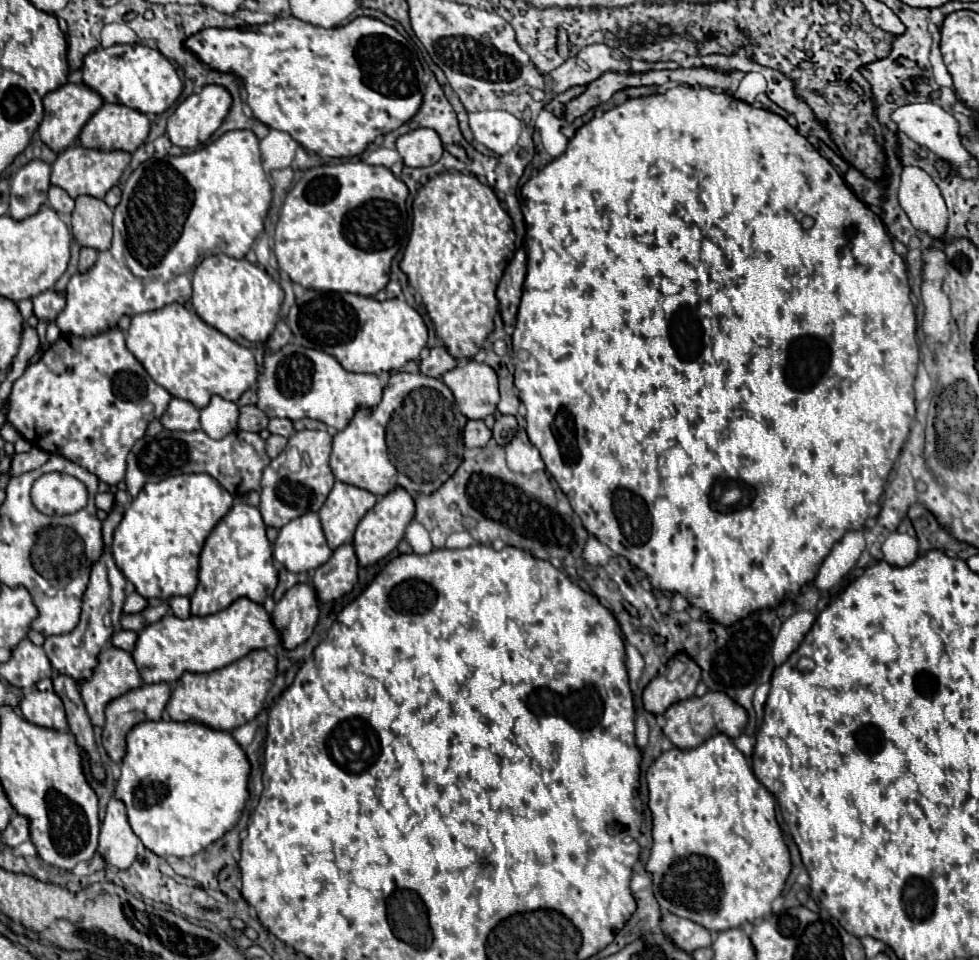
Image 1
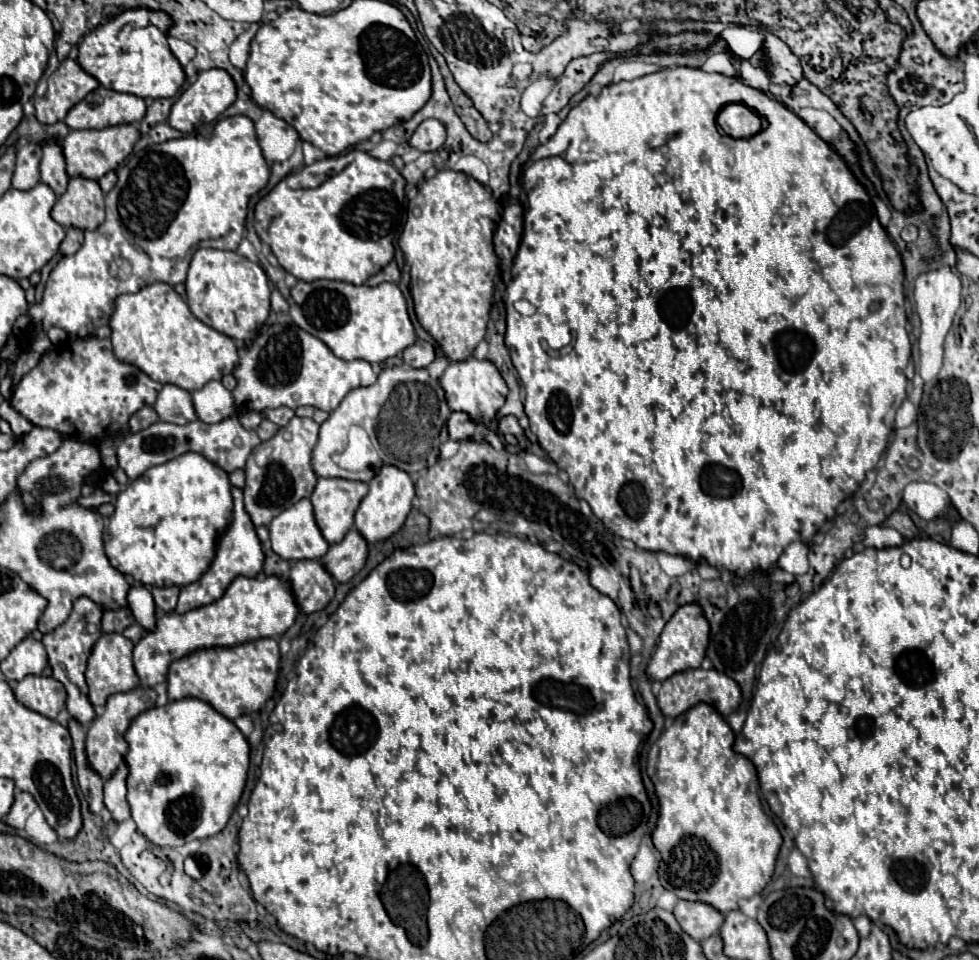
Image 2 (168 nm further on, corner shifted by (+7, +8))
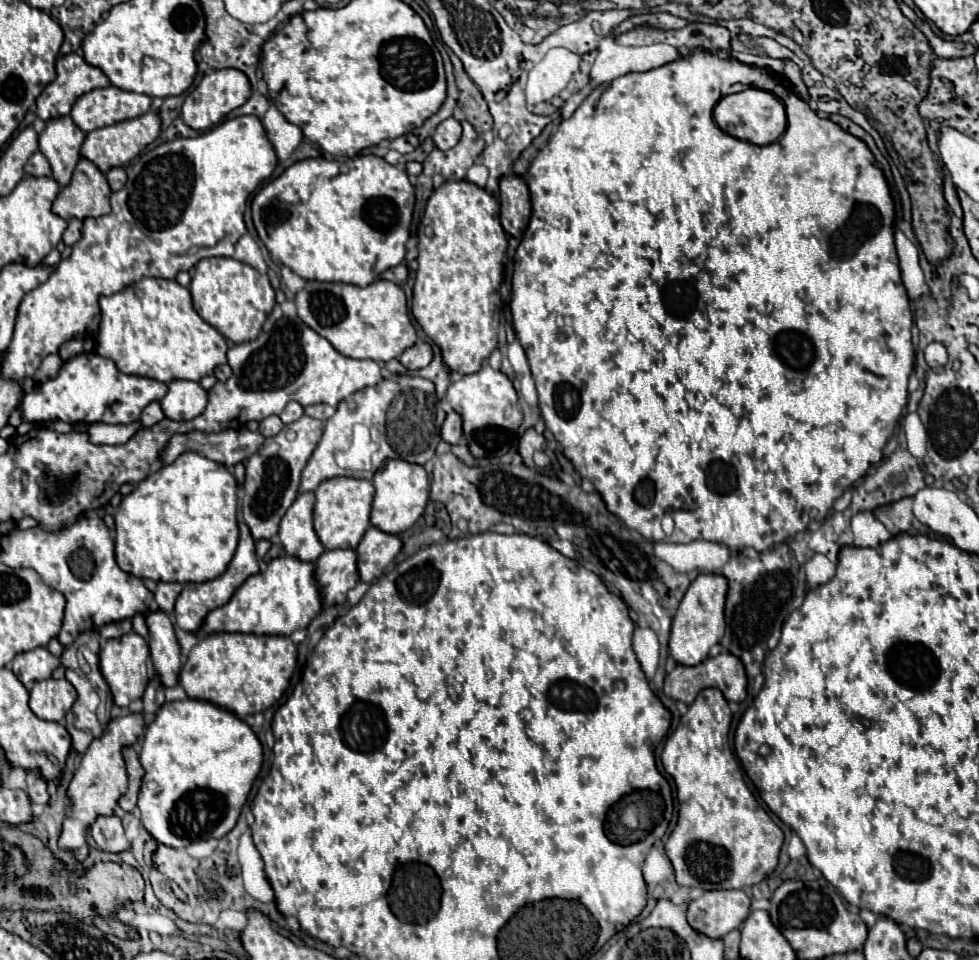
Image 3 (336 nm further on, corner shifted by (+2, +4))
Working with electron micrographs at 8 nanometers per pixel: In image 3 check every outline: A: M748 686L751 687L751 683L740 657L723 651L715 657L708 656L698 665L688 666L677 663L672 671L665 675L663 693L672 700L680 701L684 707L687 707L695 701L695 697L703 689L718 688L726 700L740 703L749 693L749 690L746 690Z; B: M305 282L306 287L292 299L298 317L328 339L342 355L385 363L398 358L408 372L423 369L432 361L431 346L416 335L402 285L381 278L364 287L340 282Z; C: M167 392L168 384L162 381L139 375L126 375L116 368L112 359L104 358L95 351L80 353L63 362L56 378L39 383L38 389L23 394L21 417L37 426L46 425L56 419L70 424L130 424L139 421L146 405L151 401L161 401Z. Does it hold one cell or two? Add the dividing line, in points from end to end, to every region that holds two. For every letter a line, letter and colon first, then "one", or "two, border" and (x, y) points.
A: one
B: two, border (419, 339), (409, 346), (399, 358)
C: one

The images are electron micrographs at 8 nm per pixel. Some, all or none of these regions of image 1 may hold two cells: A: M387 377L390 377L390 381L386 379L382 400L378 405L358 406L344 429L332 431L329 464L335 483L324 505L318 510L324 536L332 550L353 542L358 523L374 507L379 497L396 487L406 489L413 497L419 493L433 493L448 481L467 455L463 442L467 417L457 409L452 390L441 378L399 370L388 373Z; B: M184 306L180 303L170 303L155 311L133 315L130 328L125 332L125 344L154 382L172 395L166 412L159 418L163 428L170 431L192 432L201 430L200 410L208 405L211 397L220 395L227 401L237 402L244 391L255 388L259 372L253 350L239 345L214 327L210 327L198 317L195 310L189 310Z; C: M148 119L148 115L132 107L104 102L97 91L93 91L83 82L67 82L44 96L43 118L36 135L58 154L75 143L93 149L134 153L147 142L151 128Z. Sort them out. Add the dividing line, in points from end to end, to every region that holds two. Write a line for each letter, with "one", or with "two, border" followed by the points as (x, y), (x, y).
A: two, border (335, 480), (341, 480), (348, 484), (365, 488), (378, 497)
B: two, border (172, 397), (177, 396), (189, 400), (199, 410)
C: two, border (104, 102), (85, 121), (77, 135), (77, 142)

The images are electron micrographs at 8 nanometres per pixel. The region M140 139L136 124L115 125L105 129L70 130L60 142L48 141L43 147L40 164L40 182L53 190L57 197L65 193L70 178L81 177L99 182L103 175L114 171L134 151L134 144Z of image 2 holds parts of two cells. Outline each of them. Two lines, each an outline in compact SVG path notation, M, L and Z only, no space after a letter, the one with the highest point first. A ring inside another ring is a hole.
M136 124L115 125L100 130L70 130L69 134L60 140L65 172L69 178L81 177L99 182L103 175L116 170L133 153L134 144L139 139L140 132Z
M48 141L43 147L43 156L40 164L40 182L45 183L53 190L57 197L65 193L69 177L65 172L65 163L60 142Z

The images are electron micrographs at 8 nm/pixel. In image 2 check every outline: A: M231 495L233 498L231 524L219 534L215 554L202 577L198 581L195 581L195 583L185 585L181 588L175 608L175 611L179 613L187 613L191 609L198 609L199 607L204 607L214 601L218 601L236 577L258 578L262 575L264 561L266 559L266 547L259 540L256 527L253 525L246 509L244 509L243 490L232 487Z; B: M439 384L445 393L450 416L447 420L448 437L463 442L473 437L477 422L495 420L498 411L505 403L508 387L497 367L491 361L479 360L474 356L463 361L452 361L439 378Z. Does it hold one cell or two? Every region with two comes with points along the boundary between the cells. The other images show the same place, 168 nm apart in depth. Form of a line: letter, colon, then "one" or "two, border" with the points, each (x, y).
A: one
B: two, border (450, 412), (463, 411), (476, 422)

